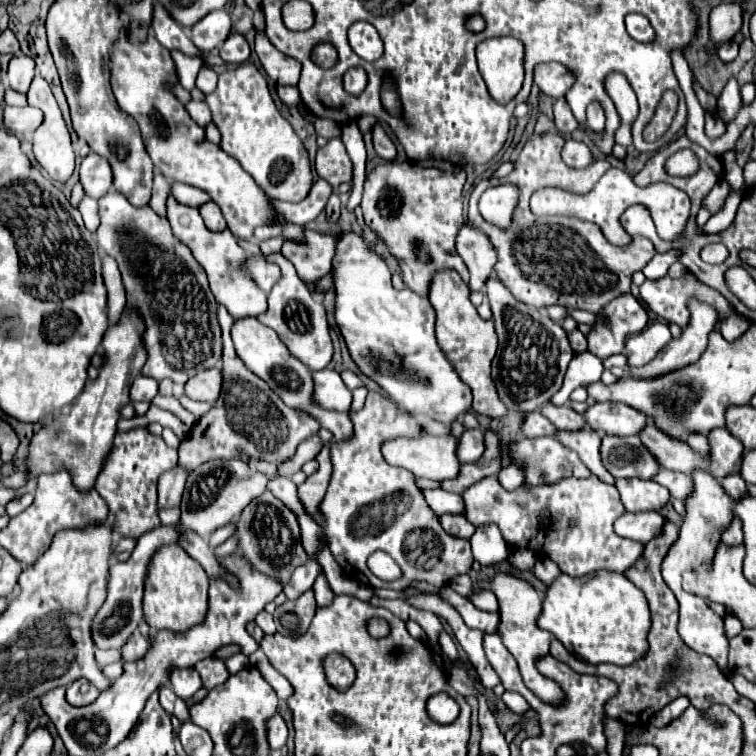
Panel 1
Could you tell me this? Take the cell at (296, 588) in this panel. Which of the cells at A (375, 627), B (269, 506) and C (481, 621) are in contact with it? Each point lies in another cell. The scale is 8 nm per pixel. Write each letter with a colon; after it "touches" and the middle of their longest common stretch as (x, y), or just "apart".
A: apart
B: touches (293, 570)
C: apart

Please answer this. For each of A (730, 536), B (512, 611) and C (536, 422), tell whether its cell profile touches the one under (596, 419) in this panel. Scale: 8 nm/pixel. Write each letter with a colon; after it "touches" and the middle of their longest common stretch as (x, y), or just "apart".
A: apart
B: apart
C: apart

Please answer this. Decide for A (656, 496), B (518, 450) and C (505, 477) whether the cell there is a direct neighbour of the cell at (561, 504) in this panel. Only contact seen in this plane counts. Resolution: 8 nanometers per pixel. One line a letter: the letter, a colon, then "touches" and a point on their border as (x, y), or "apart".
A: touches (619, 497)
B: touches (557, 481)
C: touches (505, 488)

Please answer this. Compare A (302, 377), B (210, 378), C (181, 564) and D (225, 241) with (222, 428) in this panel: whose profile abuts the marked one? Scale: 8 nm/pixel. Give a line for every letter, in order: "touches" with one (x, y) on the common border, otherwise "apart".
A: touches (266, 382)
B: touches (221, 384)
C: apart
D: touches (227, 311)

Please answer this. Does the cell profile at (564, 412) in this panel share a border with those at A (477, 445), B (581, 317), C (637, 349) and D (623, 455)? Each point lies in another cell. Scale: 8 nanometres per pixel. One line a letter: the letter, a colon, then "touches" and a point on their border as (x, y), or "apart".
A: apart
B: apart
C: apart
D: apart

